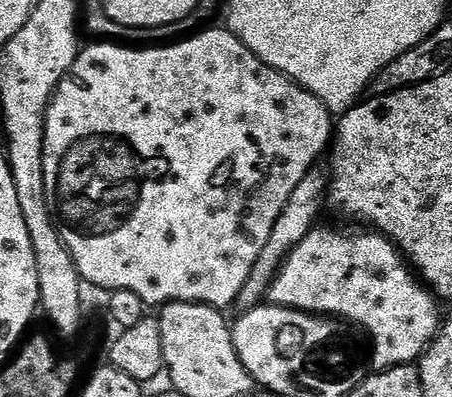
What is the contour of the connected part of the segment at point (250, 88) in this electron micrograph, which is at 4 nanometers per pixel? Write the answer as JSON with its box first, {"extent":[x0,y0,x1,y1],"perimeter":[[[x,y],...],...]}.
{"extent":[44,29,332,309],"perimeter":[[[202,29],[197,33],[164,47],[144,47],[136,48],[129,45],[119,45],[113,41],[94,41],[91,47],[83,46],[79,50],[76,61],[70,66],[66,76],[58,82],[58,88],[54,91],[54,97],[50,100],[50,108],[46,110],[46,128],[44,129],[44,189],[46,190],[46,200],[50,206],[50,215],[54,219],[54,226],[58,228],[58,235],[62,238],[62,244],[68,249],[72,261],[76,265],[78,274],[82,276],[87,284],[94,287],[106,287],[107,292],[128,289],[136,293],[147,305],[147,308],[158,309],[168,303],[203,303],[209,307],[227,309],[234,307],[240,297],[240,289],[248,281],[256,261],[260,261],[260,253],[264,253],[264,245],[268,245],[268,237],[272,237],[272,229],[284,213],[284,205],[288,205],[288,197],[292,197],[292,192],[296,190],[296,185],[304,181],[304,177],[309,171],[315,170],[318,158],[331,146],[332,143],[332,116],[329,109],[312,93],[308,93],[290,79],[287,75],[281,75],[276,69],[272,69],[256,53],[252,53],[239,41],[228,29],[222,31],[210,31]]]}

